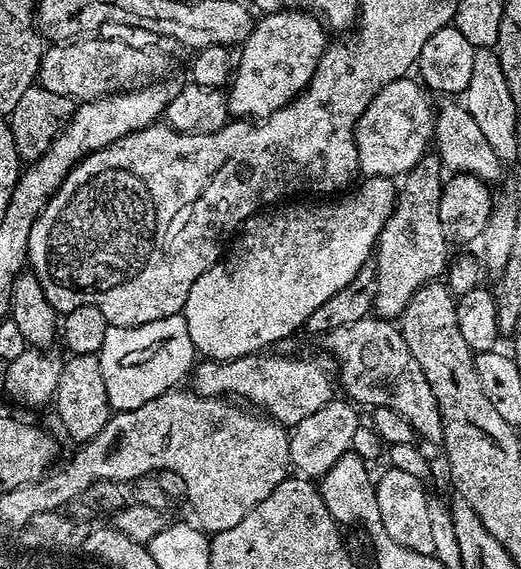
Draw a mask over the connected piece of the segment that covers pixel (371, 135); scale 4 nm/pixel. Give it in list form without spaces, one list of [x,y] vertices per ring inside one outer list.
[[[404,78],[389,82],[389,86],[379,91],[373,102],[369,102],[365,114],[361,114],[355,123],[359,172],[364,177],[402,177],[413,166],[417,166],[422,156],[428,155],[429,145],[435,135],[436,109],[431,108],[432,97],[425,91],[424,85],[412,80]]]

